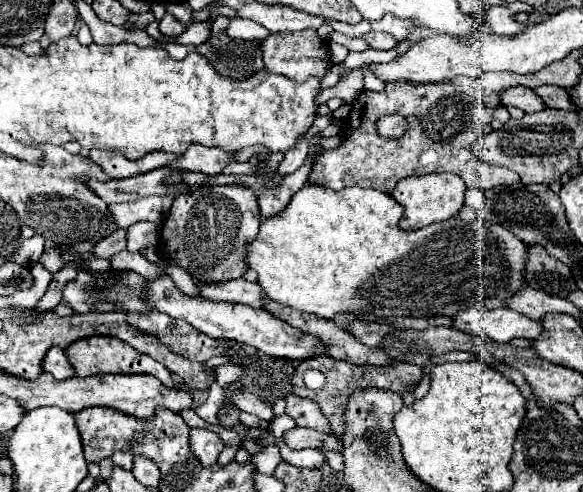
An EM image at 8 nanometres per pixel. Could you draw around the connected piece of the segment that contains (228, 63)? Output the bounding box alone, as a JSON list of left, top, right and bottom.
[198,17,264,79]

